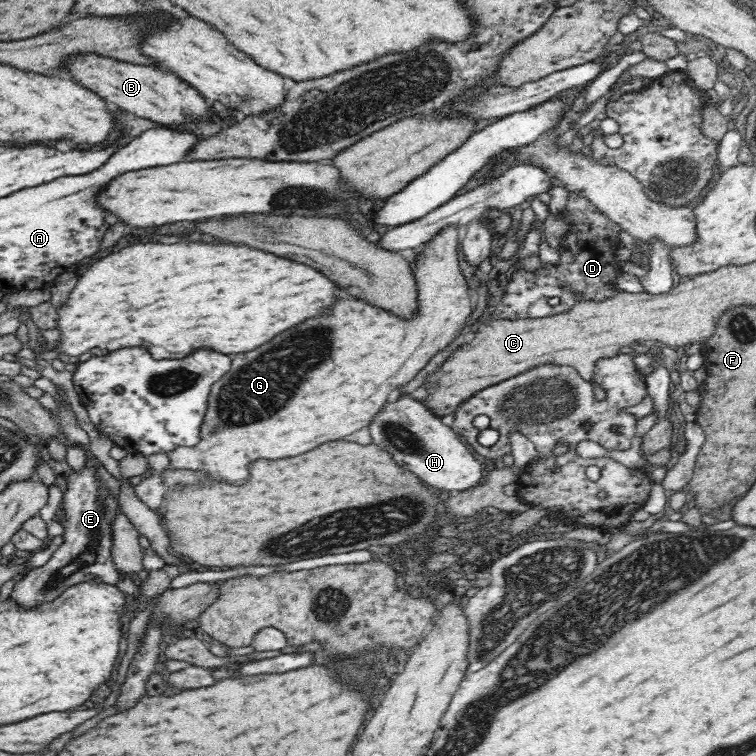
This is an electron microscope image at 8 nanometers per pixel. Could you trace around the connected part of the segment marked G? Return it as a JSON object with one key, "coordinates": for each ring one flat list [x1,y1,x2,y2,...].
{"coordinates":[[456,225,447,226,422,249,416,250,417,256,411,263,418,291,418,312,414,318,402,320,396,314,358,298,336,298,326,314,308,318,296,328,258,346,258,350,232,354,231,370,211,386,198,444,178,446,168,452,170,468,206,470,216,480,242,484,248,478,248,464,258,458,276,460,304,454,324,442,338,440,368,426,399,388,414,379,431,358,454,340,472,314,470,302,474,297,468,295,471,282,462,274,458,257,462,233]]}

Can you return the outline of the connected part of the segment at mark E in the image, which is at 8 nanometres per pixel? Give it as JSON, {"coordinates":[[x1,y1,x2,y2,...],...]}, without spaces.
{"coordinates":[[90,454,86,457,84,470,68,476,67,489,62,498,65,514,65,522,62,525,65,528,64,541,44,566,32,569,23,577,16,579,11,599,19,606,34,608,52,602,64,590,68,590,78,582,84,582,88,576,111,585,122,579,111,555,113,543,111,522,115,512,120,509,119,501,98,479,97,462,96,456]]}

